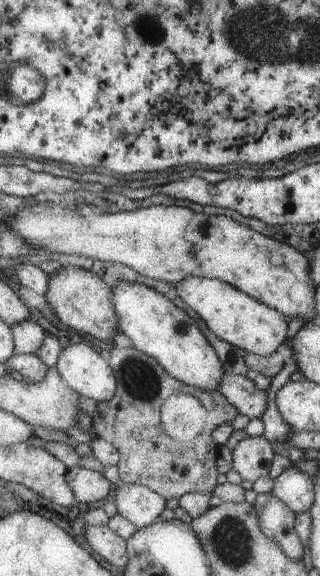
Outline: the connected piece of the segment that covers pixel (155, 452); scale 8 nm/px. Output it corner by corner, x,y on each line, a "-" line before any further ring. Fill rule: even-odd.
111,346
106,361
115,379
115,392
107,402
97,402
90,418
94,434
112,444
119,453
116,464
118,483
147,486
165,500
178,499
190,492
212,494
217,484
215,461
219,446
213,442
210,434
220,424
230,423
238,413
237,410
218,390
207,392
175,380
154,358
133,347
-
173,393
193,395
206,410
203,430
186,443
167,436
160,421
160,406

